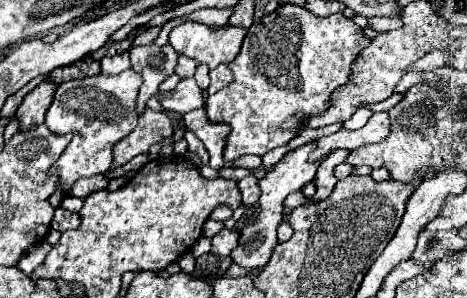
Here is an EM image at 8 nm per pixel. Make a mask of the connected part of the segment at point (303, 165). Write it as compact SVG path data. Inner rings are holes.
M311 141L311 143L305 143L293 151L289 151L279 163L273 165L273 169L257 183L259 189L261 189L261 197L257 201L259 205L259 211L255 211L245 223L243 227L239 229L239 245L231 251L231 259L233 263L241 265L243 269L251 271L251 269L257 269L257 267L265 267L273 255L273 249L277 247L277 227L281 225L283 221L283 213L285 213L285 197L289 193L295 193L295 191L301 191L309 181L315 179L315 173L319 169L319 165L325 161L325 159L319 159L317 163L309 163L309 153L313 153L313 147L317 147L317 141Z

